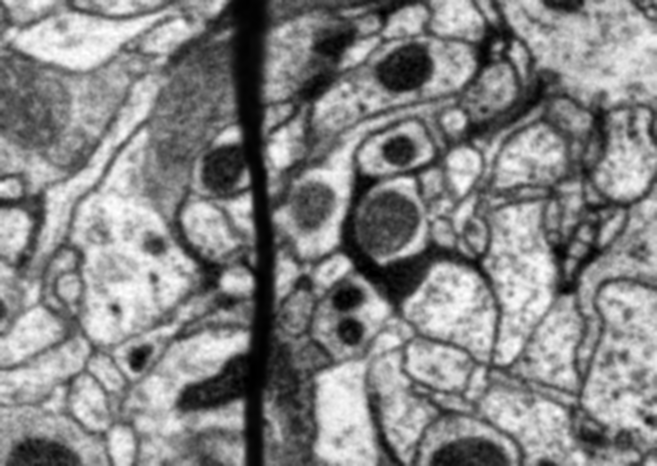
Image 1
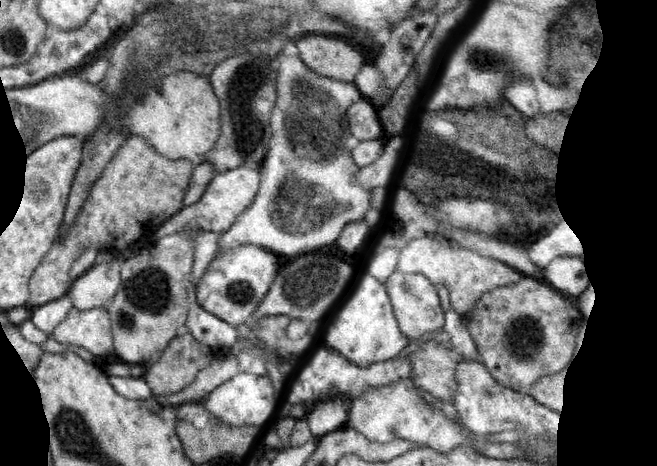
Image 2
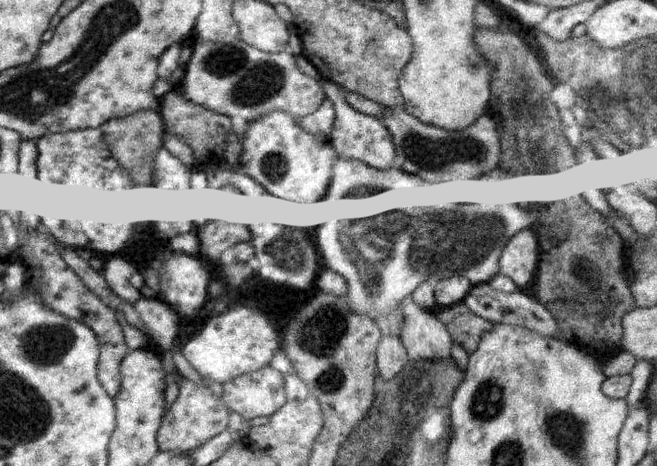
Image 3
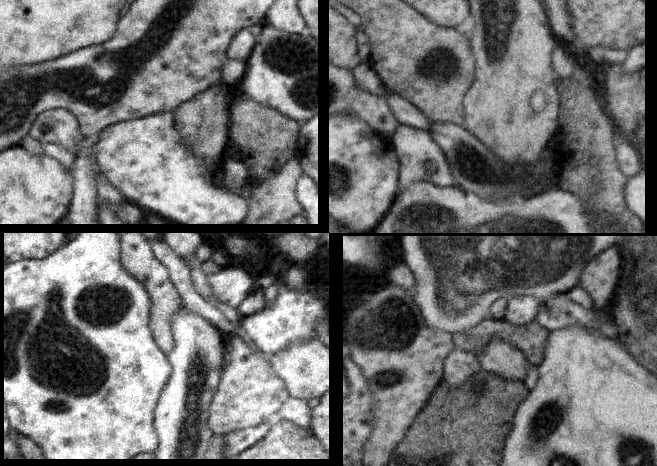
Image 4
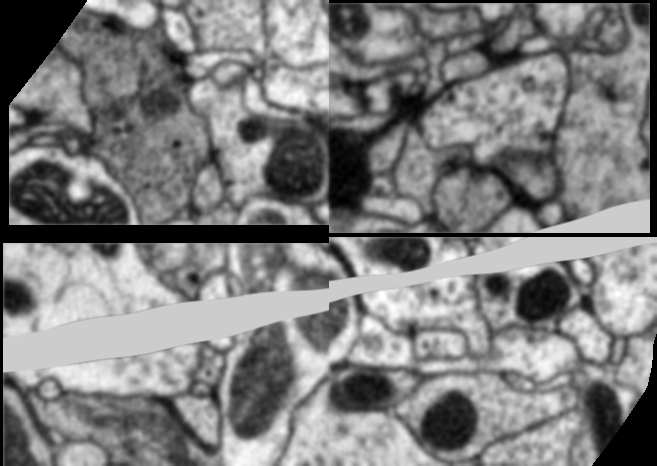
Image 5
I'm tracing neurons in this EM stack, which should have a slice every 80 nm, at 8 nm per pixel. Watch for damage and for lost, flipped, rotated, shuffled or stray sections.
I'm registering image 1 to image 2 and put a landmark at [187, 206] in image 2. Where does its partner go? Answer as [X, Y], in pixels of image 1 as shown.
[304, 98]

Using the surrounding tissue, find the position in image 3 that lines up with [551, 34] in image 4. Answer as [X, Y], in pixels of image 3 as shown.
[483, 0]

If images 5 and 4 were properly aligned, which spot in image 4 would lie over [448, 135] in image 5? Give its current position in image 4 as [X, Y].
[226, 199]

